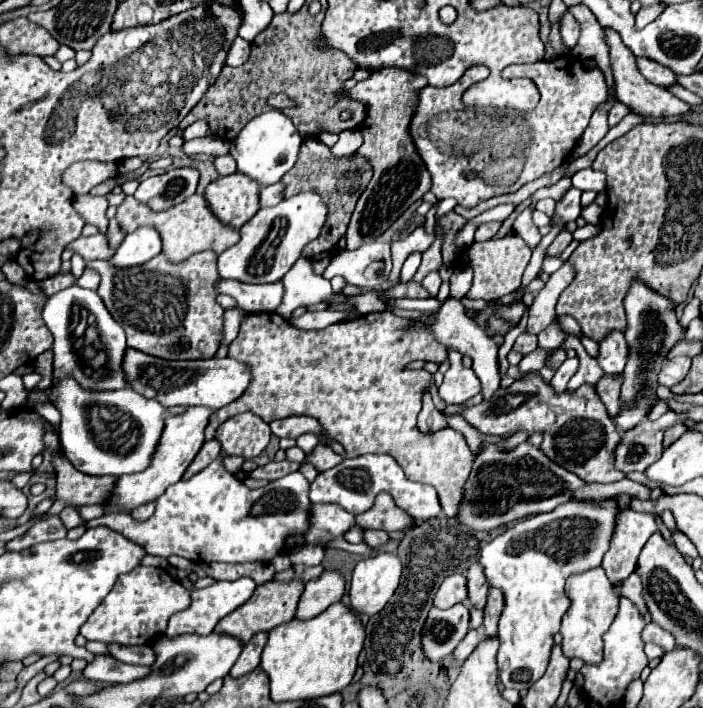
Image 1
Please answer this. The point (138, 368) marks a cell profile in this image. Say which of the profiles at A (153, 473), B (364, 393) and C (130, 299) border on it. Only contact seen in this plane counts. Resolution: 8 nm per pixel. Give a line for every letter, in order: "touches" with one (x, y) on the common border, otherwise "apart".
A: touches (202, 406)
B: touches (249, 384)
C: touches (168, 359)

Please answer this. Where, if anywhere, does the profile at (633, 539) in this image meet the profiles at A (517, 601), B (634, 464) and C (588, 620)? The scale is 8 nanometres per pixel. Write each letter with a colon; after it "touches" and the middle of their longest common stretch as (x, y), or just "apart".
A: touches (610, 539)
B: apart
C: touches (606, 576)

